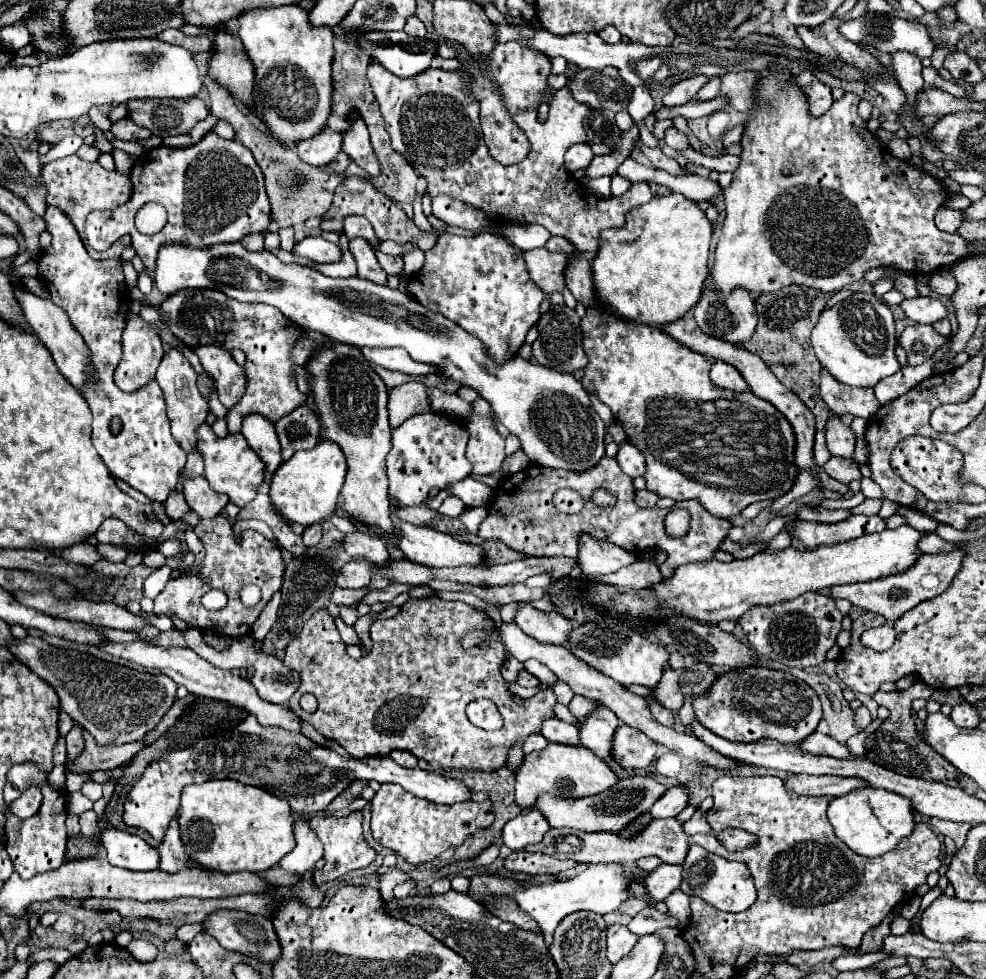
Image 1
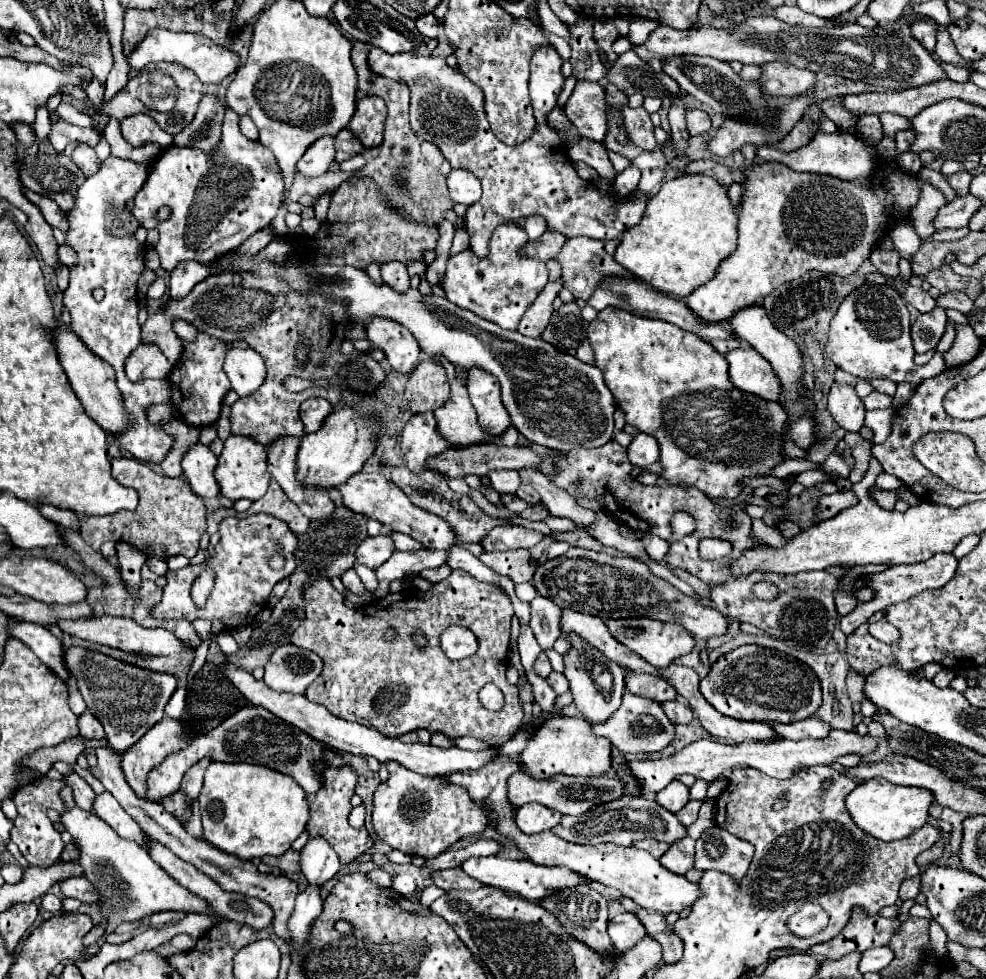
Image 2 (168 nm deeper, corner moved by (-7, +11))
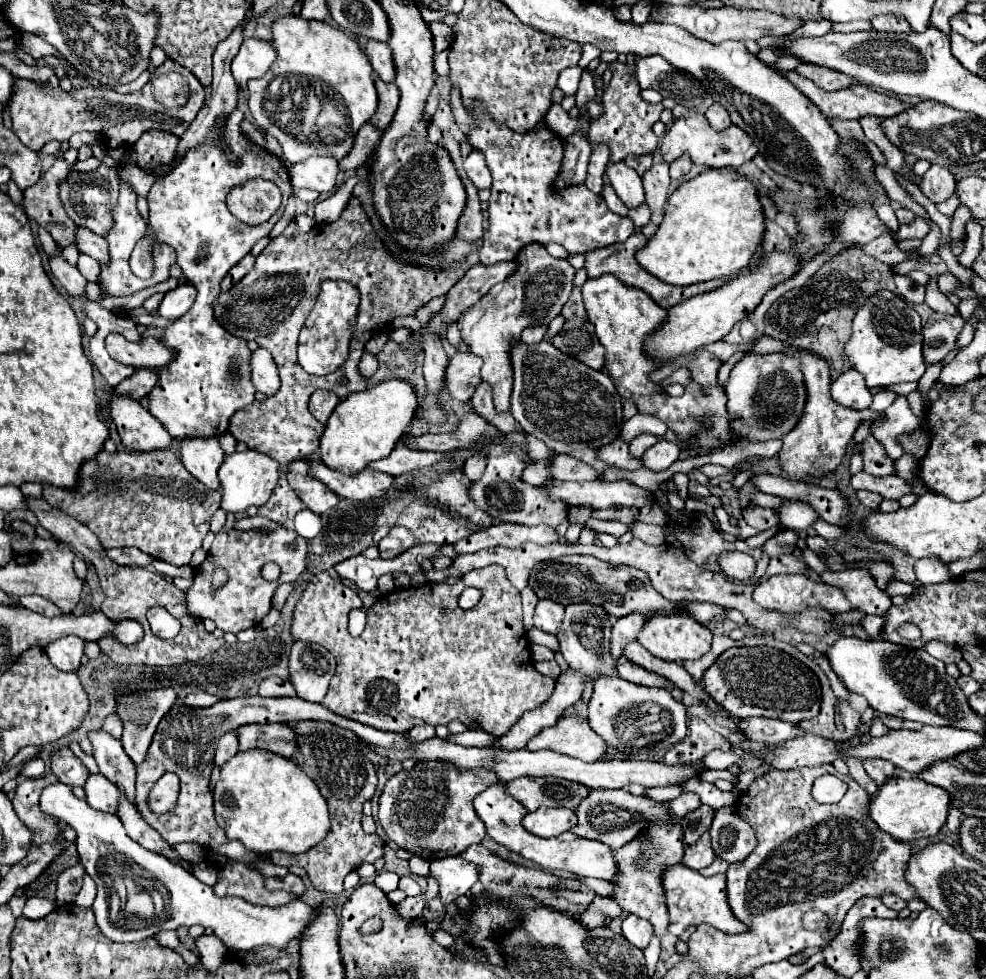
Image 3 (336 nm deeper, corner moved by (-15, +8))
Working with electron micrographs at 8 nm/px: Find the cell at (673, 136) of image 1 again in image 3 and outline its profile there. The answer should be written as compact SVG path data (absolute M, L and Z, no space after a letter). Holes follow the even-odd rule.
M713 103L713 105L707 109L705 119L707 119L707 123L709 123L715 131L723 131L723 129L727 129L727 127L731 125L731 119L729 119L727 111L725 111L719 103Z

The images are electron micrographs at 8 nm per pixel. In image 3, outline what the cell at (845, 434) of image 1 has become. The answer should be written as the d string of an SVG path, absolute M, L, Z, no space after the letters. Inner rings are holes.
M853 369L841 373L835 379L835 383L831 385L831 395L833 395L835 403L839 403L843 407L851 407L855 411L869 409L871 401L873 401L873 395L867 389L863 377Z

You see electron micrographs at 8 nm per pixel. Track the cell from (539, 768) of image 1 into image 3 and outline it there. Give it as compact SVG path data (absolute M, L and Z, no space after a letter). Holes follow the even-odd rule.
M581 715L561 717L553 727L539 731L535 737L527 741L529 751L549 749L561 755L577 757L581 761L597 761L605 755L607 743L591 731L589 723Z

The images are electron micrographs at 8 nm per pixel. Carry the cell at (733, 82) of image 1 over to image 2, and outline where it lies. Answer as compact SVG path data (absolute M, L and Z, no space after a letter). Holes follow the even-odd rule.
M769 62L763 64L759 82L767 96L801 96L815 86L817 74L791 66L789 62Z

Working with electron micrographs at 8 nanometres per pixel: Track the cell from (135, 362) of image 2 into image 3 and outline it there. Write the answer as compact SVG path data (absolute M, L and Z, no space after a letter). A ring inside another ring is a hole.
M139 367L135 371L135 375L131 375L127 381L123 381L115 387L115 393L123 395L123 397L131 397L131 399L141 399L153 391L157 379L159 379L159 375L155 369L151 369L151 367L141 369Z

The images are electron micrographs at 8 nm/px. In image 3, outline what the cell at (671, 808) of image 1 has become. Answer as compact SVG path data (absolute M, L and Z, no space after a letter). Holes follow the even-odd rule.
M681 793L677 799L673 799L669 803L669 809L673 811L673 815L677 815L681 819L687 813L695 811L699 805L701 805L701 801L699 801L699 797L695 793Z

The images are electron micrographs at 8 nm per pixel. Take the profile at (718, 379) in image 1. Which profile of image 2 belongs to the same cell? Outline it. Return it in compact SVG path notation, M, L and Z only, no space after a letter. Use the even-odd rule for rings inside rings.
M745 346L731 350L729 354L725 354L725 358L729 362L729 380L735 388L763 400L779 402L779 378L775 376L771 364L763 356L759 356L755 348Z

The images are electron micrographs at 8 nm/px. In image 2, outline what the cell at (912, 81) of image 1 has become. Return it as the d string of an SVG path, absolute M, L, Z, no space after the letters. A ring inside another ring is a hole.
M923 16L921 20L915 20L911 26L911 34L929 50L935 50L935 36L937 36L937 22L929 16Z

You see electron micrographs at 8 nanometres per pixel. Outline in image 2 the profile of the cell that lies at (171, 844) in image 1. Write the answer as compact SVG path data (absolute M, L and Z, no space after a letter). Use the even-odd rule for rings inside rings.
M203 758L203 760L199 760L197 764L193 764L193 766L185 772L185 778L183 778L183 782L181 782L181 790L187 792L187 796L191 798L191 802L193 802L193 800L199 796L199 792L201 792L203 774L205 774L205 770L207 770L209 764L211 764L211 760Z

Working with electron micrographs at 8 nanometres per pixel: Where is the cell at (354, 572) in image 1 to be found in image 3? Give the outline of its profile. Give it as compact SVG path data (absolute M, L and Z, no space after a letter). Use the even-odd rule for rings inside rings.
M393 527L389 531L387 537L383 537L379 541L379 557L381 559L393 559L397 555L401 555L403 551L411 549L415 545L415 537L411 535L411 531L403 529L403 527Z

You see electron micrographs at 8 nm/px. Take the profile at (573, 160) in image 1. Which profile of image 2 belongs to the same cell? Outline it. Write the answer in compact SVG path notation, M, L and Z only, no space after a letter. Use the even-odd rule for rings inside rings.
M583 138L579 144L571 146L569 148L569 158L573 162L581 160L585 164L589 164L591 168L597 170L597 174L607 180L607 182L615 182L615 176L617 176L617 170L613 168L609 156L607 156L607 150L601 142L595 142L595 140L589 140L589 138Z

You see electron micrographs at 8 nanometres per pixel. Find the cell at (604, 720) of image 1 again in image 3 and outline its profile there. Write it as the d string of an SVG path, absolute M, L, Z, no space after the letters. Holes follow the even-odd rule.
M577 603L577 605L565 607L565 619L563 619L563 627L559 629L557 639L569 667L575 669L585 679L583 695L581 695L583 703L591 701L597 679L617 675L617 661L611 657L611 647L609 647L611 625L613 625L613 619L605 615L603 607L595 607L591 603Z

